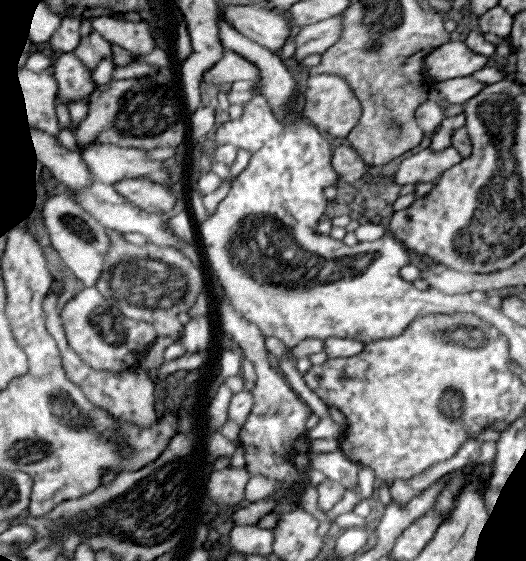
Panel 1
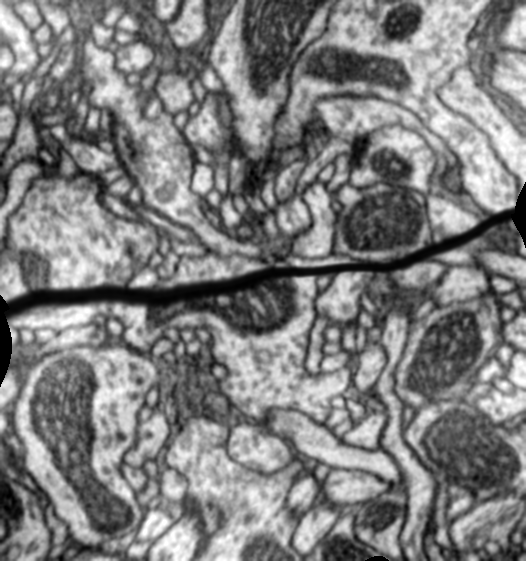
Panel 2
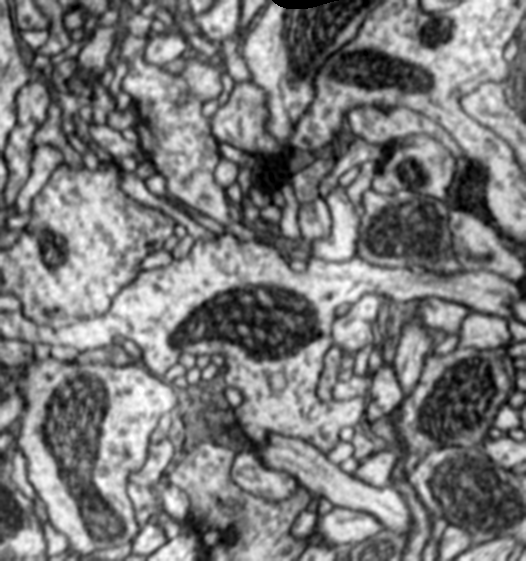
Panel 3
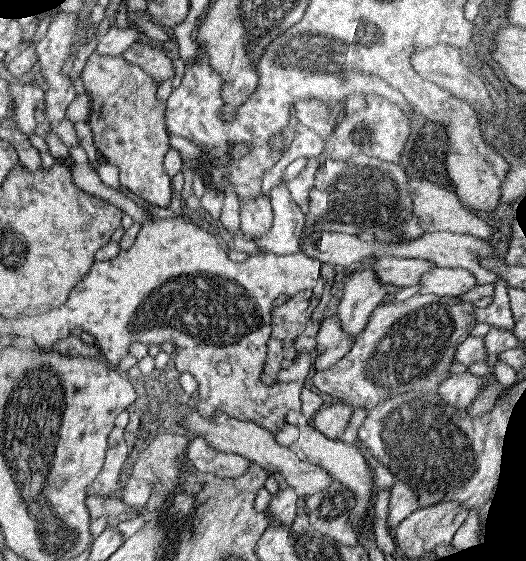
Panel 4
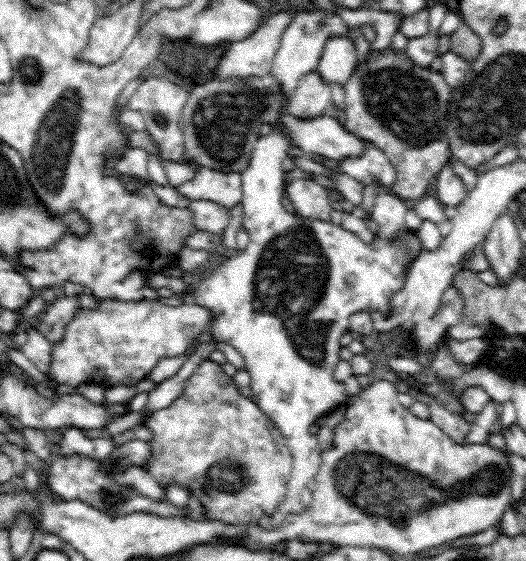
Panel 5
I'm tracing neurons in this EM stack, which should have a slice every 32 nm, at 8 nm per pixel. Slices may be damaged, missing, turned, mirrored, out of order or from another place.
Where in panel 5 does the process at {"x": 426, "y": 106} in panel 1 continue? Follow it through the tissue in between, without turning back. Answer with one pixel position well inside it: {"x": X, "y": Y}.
{"x": 475, "y": 398}

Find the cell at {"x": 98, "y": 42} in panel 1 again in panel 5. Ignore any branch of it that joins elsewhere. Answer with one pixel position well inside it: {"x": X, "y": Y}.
{"x": 417, "y": 26}

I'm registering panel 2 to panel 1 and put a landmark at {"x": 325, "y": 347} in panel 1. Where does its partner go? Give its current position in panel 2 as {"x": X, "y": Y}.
{"x": 154, "y": 273}

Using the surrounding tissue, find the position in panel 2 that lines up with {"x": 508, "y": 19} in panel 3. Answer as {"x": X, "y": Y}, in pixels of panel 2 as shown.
{"x": 472, "y": 4}

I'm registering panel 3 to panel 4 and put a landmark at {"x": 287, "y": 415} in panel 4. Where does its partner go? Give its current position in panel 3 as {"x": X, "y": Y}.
{"x": 340, "y": 431}

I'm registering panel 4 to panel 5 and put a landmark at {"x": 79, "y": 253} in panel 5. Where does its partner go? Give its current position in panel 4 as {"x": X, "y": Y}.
{"x": 213, "y": 94}

